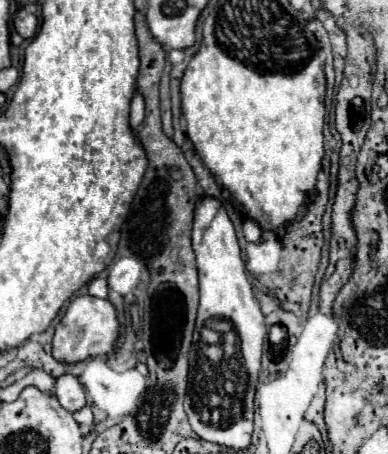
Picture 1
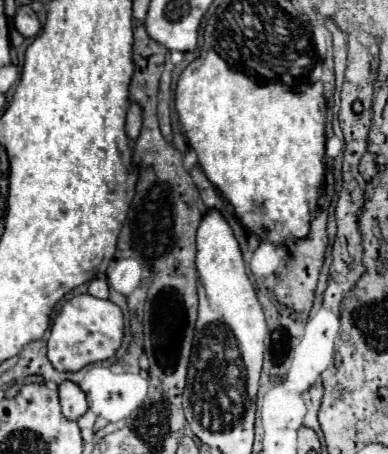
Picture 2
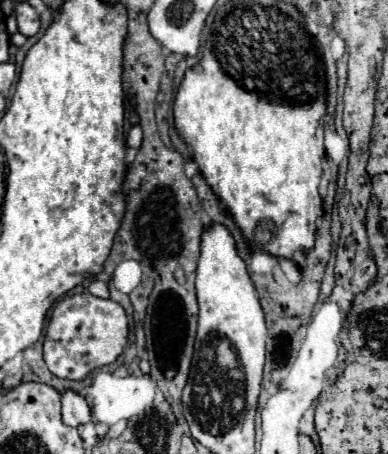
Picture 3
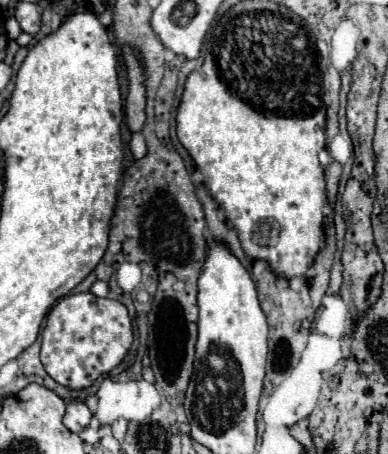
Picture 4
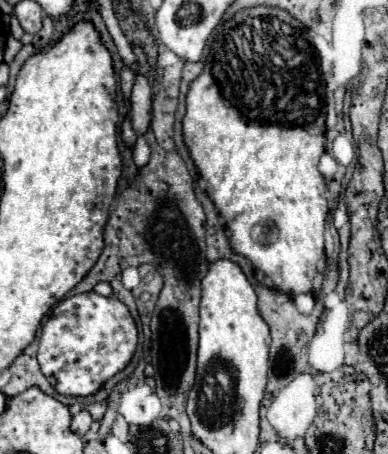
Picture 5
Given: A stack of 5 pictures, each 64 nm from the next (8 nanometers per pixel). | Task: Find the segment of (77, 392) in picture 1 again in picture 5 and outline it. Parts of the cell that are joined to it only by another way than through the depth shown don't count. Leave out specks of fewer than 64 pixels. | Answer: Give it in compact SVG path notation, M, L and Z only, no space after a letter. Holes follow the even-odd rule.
M82 410L82 412L78 412L74 418L72 418L72 432L74 434L78 434L78 436L84 436L88 430L90 430L90 424L92 424L92 418L90 418L90 414L86 412L86 410Z

